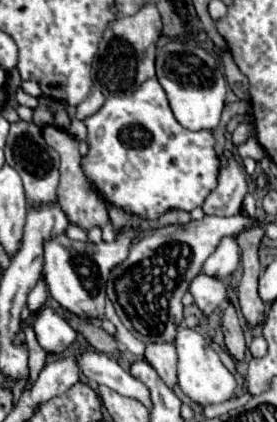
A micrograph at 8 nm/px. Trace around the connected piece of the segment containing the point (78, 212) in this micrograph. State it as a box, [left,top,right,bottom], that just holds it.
[43,125,109,231]

